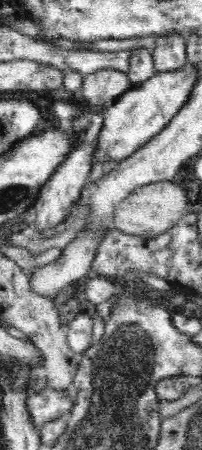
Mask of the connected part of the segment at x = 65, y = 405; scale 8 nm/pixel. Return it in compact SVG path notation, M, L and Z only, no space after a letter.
M47 386L40 393L30 392L28 395L28 411L36 427L42 429L42 425L58 419L63 413L73 410L78 392L74 387L65 391L56 391Z

